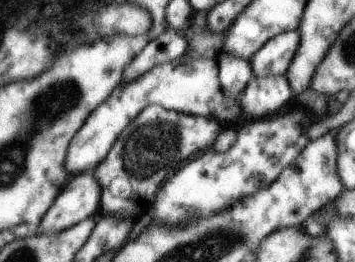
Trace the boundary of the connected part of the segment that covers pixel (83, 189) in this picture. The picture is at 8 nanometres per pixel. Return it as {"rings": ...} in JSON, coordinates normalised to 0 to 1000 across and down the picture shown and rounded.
{"rings":[[[268,660],[214,668],[177,714],[101,893],[183,885],[242,836],[276,828],[287,813],[287,737]]]}

